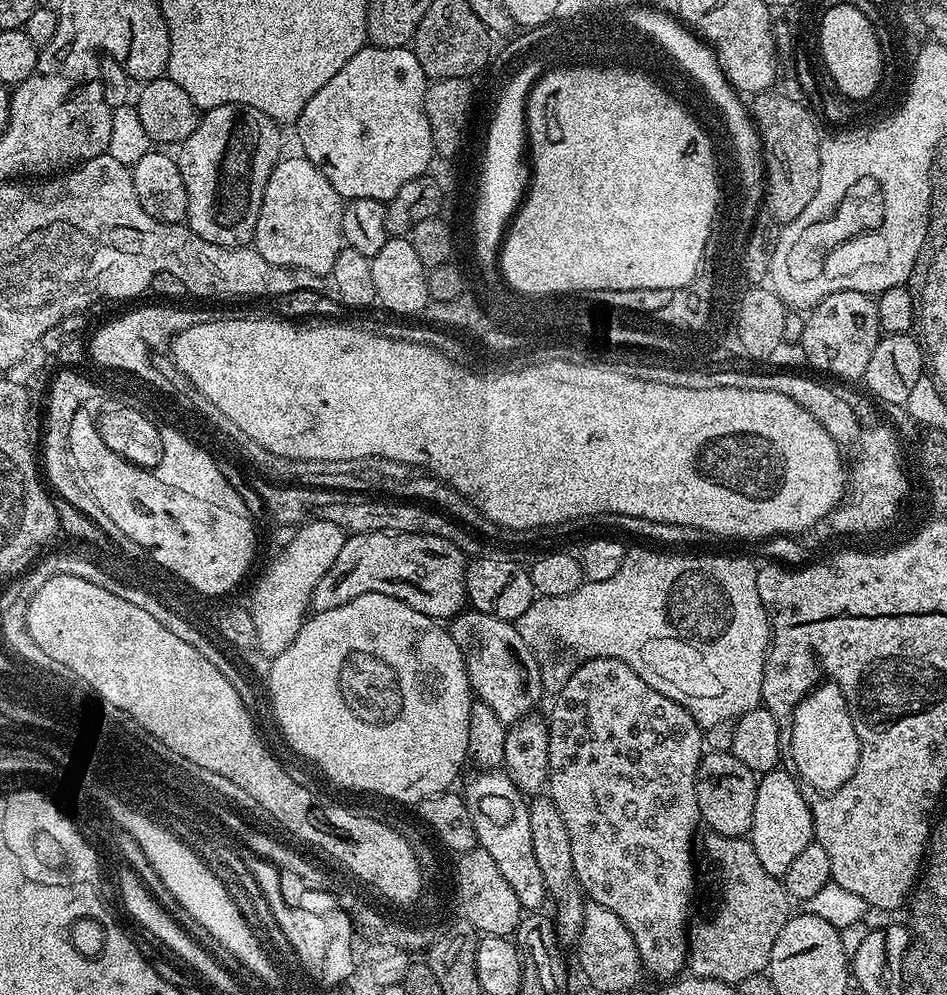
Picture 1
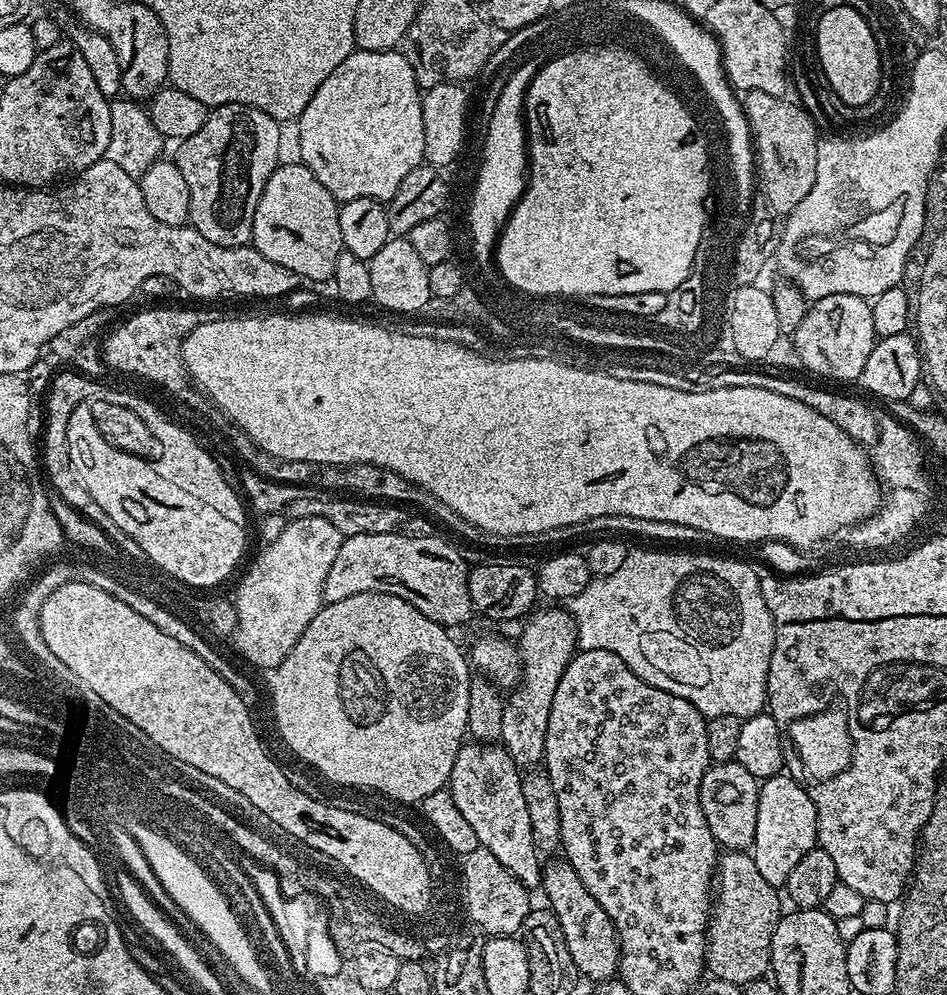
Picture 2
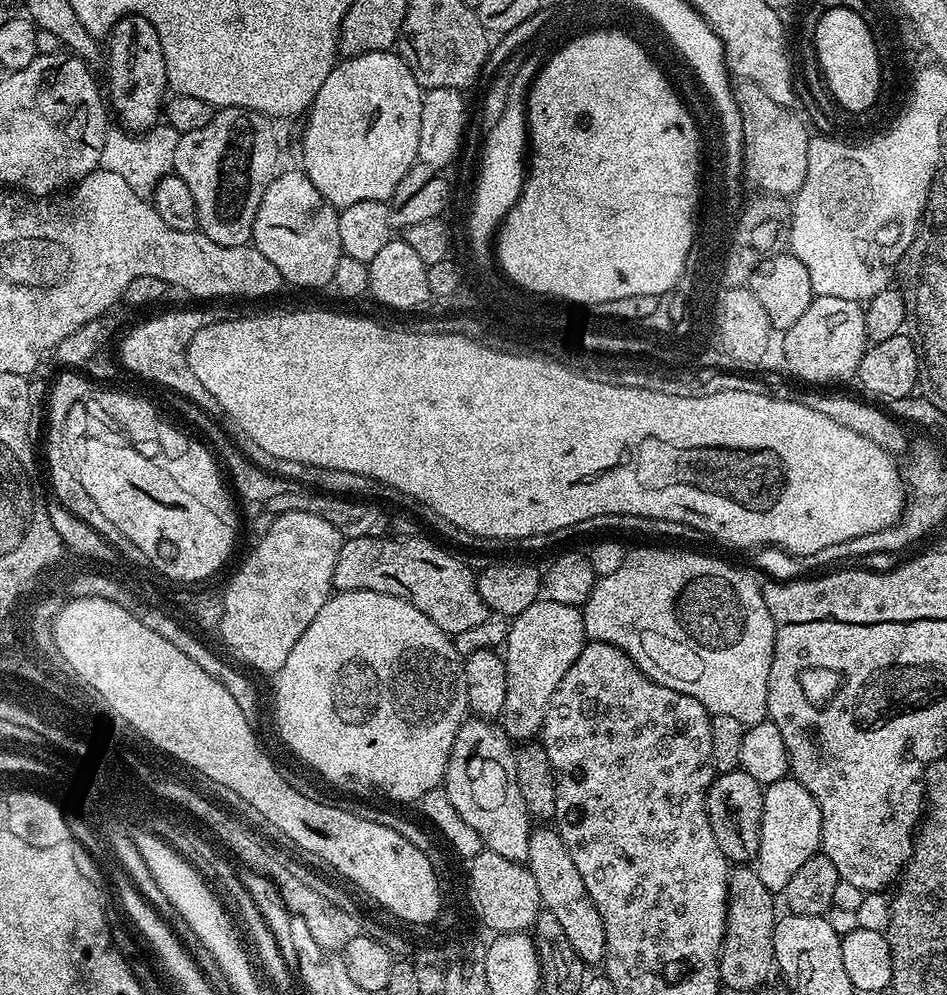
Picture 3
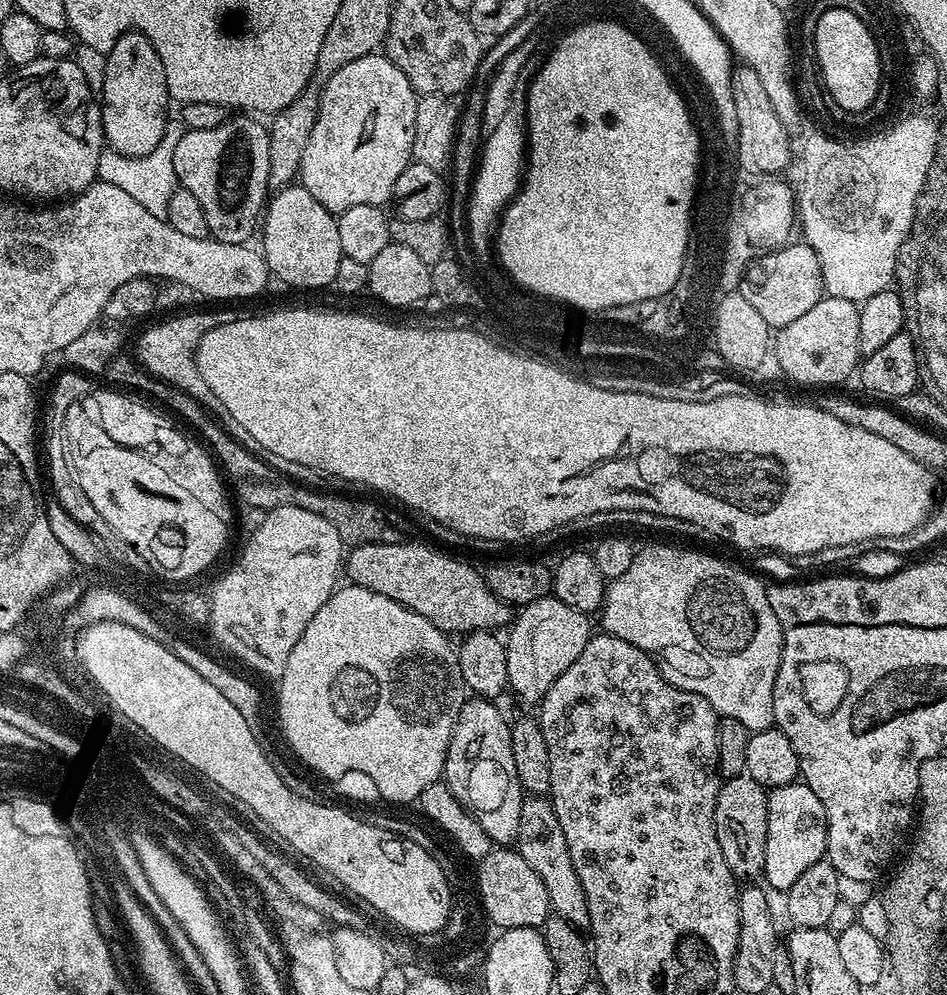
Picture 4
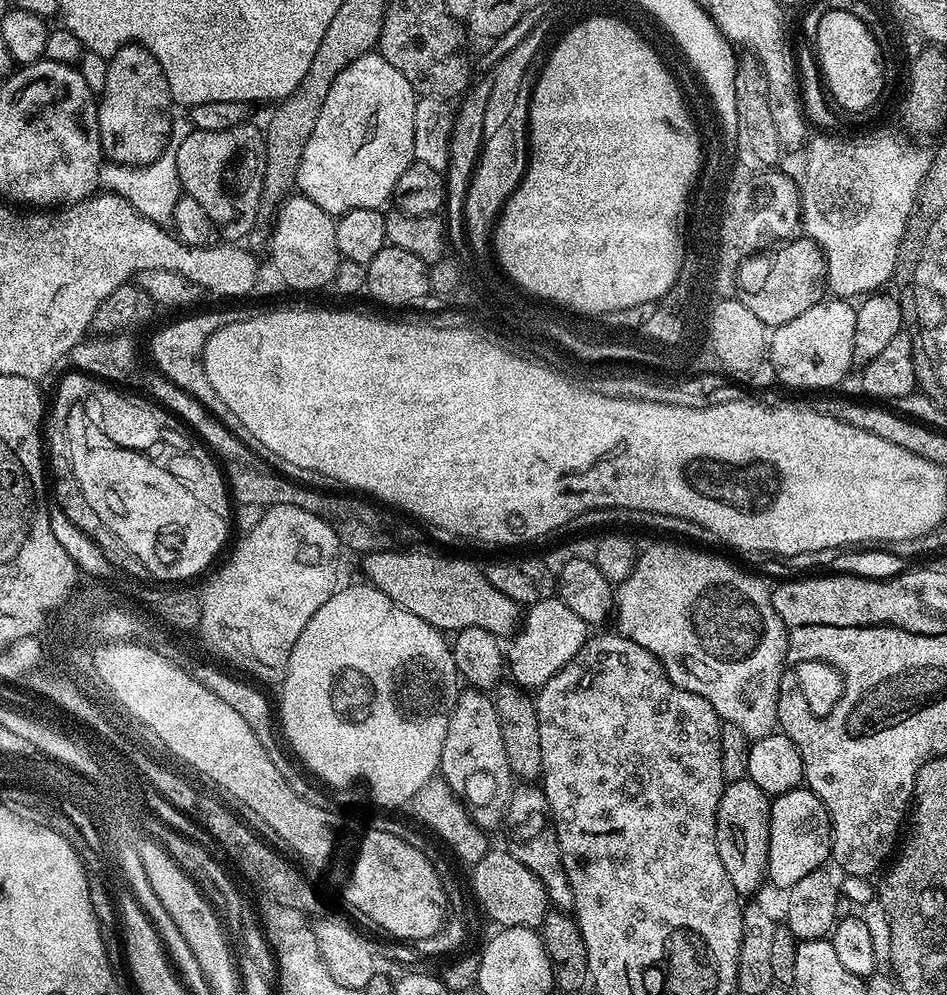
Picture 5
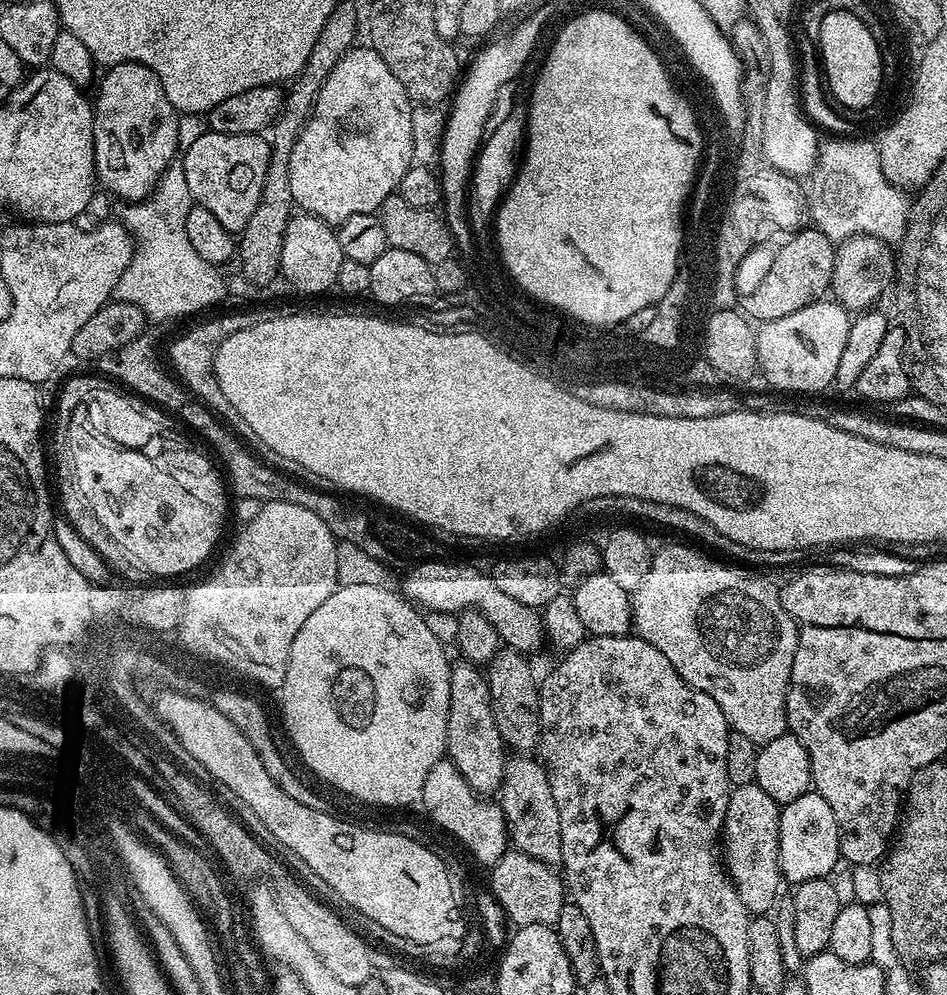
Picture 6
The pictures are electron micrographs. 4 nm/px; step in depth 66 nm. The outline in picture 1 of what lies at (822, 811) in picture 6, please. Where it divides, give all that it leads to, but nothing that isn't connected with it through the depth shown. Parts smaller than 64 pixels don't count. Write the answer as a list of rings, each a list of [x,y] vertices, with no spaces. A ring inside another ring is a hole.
[[[791,771],[765,772],[759,777],[756,785],[756,797],[754,798],[754,818],[752,819],[752,830],[750,839],[754,846],[754,854],[758,854],[758,859],[762,861],[762,866],[766,869],[766,874],[777,878],[783,878],[786,870],[790,870],[790,862],[806,850],[806,846],[813,843],[814,833],[812,831],[812,805],[809,797],[804,797],[802,789],[796,785],[797,777]]]

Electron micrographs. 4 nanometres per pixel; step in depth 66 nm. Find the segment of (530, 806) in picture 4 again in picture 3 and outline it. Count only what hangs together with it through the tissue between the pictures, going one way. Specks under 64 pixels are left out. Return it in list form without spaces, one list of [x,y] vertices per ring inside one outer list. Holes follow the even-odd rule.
[[[552,826],[533,827],[528,833],[528,842],[526,866],[534,874],[534,882],[538,882],[541,905],[554,914],[554,918],[558,918],[566,939],[570,941],[570,946],[574,946],[574,954],[578,954],[585,965],[599,965],[606,950],[602,916],[586,890],[586,882],[582,882],[582,874],[578,874],[578,866],[574,866],[574,858],[570,858],[570,850],[564,848],[559,832]]]

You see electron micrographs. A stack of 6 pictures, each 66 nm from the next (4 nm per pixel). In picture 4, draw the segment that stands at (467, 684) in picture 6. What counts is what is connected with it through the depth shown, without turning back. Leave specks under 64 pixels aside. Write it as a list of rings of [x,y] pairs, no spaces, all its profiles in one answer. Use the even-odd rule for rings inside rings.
[[[468,698],[461,703],[460,713],[454,722],[454,730],[450,734],[450,746],[446,750],[446,762],[444,763],[443,783],[454,794],[454,798],[463,806],[466,811],[475,816],[476,821],[482,826],[482,830],[488,835],[489,841],[496,846],[508,846],[516,839],[516,831],[518,830],[518,814],[520,813],[520,805],[522,803],[522,789],[520,787],[520,779],[516,777],[514,770],[514,754],[510,751],[511,727],[509,721],[504,721],[504,716],[495,708],[493,701],[488,698]]]

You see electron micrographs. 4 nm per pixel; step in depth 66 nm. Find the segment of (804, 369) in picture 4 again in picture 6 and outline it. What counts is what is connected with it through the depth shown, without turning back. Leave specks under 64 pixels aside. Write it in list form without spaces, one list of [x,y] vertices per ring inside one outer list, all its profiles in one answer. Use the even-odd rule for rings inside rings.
[[[821,298],[786,318],[765,320],[756,328],[757,358],[763,379],[784,392],[820,392],[832,388],[838,374],[838,361],[846,346],[852,320],[843,304]]]

